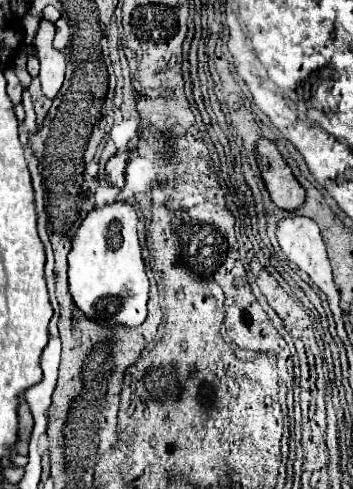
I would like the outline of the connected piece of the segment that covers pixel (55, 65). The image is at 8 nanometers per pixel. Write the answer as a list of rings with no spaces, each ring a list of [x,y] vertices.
[[[43,19],[43,23],[39,25],[39,31],[37,31],[33,43],[37,45],[37,55],[39,55],[39,63],[41,63],[39,79],[41,79],[43,93],[49,99],[53,99],[63,85],[67,57],[65,57],[65,51],[57,51],[53,47],[53,31],[51,31],[51,23],[47,19]]]

